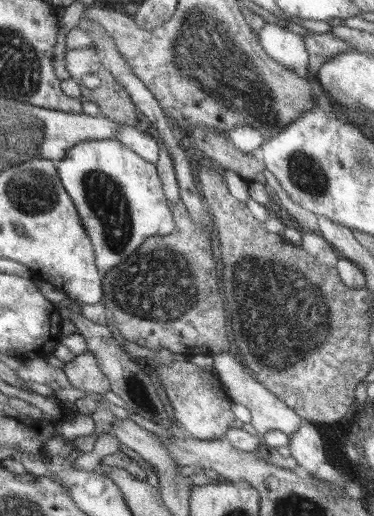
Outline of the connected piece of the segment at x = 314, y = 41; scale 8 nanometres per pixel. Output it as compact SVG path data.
M309 31L303 39L311 56L311 69L309 69L309 72L313 81L325 59L329 59L333 55L339 55L339 53L345 53L345 51L355 51L347 41L335 36L333 32L316 33Z

